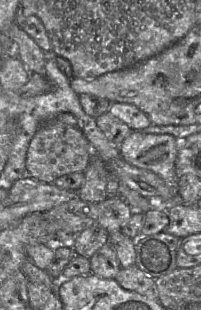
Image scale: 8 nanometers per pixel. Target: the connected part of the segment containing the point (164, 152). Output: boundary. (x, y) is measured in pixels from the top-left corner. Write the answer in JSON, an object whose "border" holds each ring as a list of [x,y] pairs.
{"border":[[[132,130],[119,145],[121,157],[130,165],[147,169],[178,187],[176,157],[181,140],[170,134]]]}

